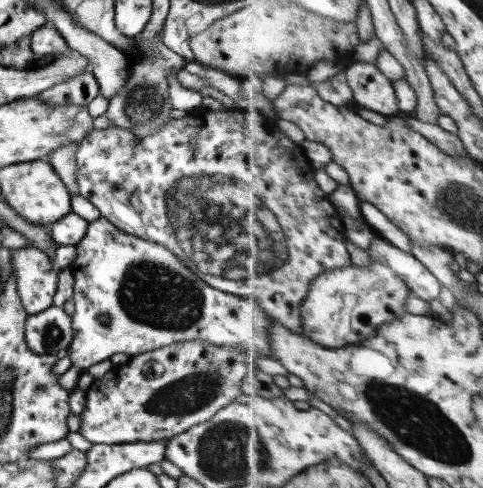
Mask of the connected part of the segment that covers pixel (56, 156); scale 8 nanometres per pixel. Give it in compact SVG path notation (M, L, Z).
M69 142L57 146L48 153L48 165L57 174L61 183L67 188L70 196L78 195L78 187L75 177L75 150L79 142Z

